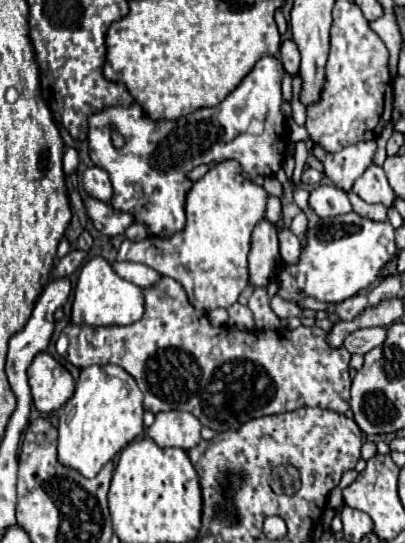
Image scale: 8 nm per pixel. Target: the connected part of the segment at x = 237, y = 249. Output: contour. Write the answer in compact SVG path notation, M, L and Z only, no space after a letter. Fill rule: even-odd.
M221 160L189 188L185 196L187 222L181 232L167 238L147 236L139 242L123 240L117 260L141 262L163 276L175 278L185 286L189 302L197 310L229 308L249 286L247 254L251 232L255 224L265 218L267 198L269 194L263 186L243 176L237 160Z

